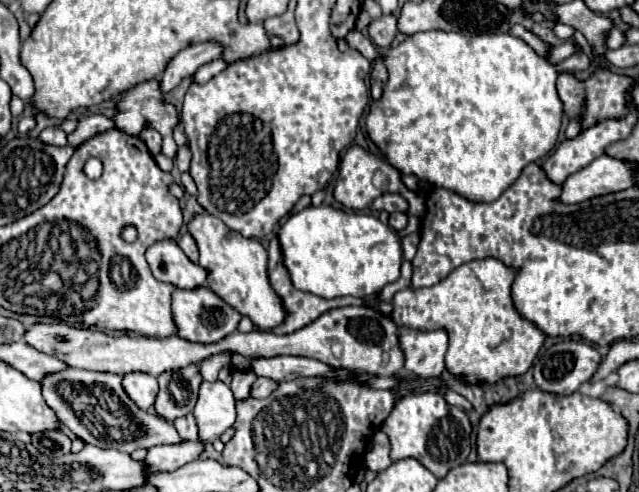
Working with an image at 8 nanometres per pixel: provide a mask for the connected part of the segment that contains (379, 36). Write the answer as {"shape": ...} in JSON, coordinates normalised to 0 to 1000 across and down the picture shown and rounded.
{"shape":[[[596,33],[577,49],[577,73],[593,98],[609,98],[621,69],[621,37],[618,33]]]}

